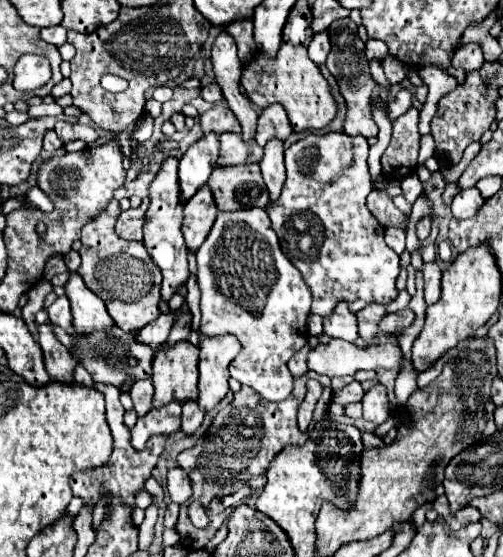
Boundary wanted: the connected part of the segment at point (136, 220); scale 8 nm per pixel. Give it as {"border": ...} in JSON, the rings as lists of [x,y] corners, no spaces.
{"border":[[[121,213],[119,221],[117,221],[117,235],[123,239],[131,239],[131,241],[141,241],[143,227],[145,221],[145,213]]]}

